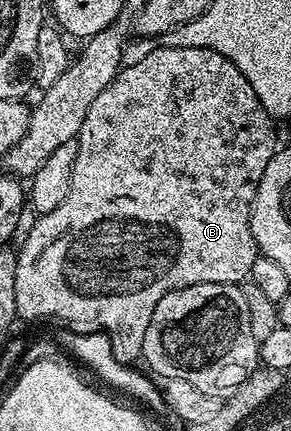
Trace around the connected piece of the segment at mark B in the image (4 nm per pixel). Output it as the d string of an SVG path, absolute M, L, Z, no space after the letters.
M157 46L153 54L145 54L137 66L120 67L119 73L109 82L93 106L89 106L89 114L85 114L85 122L81 122L81 130L77 137L77 162L73 162L73 182L69 182L69 194L65 194L65 202L57 206L49 214L39 216L36 224L27 232L23 240L23 249L18 249L16 258L16 310L18 319L47 320L56 316L60 325L77 332L102 332L112 342L113 354L117 361L125 365L134 365L143 354L145 346L145 330L149 330L149 318L153 318L153 310L157 310L157 302L165 298L174 288L197 286L198 284L238 284L242 285L253 270L253 262L257 255L253 230L251 229L251 208L255 204L257 186L261 182L261 174L265 174L265 166L275 156L275 128L271 113L265 111L253 86L221 54L208 48L164 48Z

